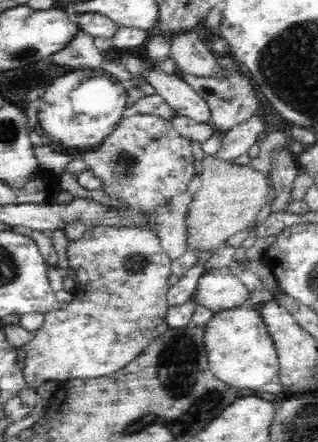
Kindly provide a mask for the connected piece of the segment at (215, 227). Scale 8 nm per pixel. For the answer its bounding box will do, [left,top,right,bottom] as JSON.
[186,155,273,250]

